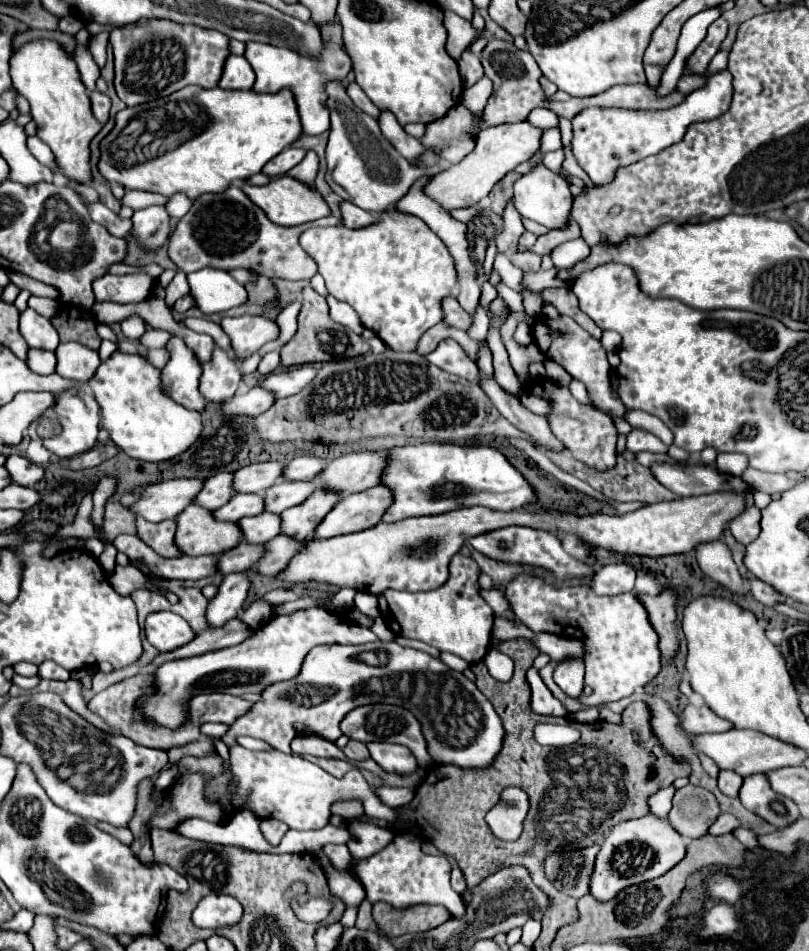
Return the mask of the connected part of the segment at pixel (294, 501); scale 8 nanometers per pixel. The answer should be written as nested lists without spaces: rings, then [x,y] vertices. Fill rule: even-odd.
[[[283,481],[283,483],[275,483],[269,489],[265,489],[265,493],[263,493],[265,511],[279,515],[281,511],[303,503],[315,489],[317,487],[315,487],[313,481],[297,481],[297,483]]]

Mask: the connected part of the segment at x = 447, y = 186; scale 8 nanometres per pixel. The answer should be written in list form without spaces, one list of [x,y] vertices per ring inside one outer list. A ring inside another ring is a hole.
[[[527,121],[487,127],[479,133],[475,149],[461,163],[449,165],[441,173],[431,175],[423,191],[433,201],[437,201],[445,211],[477,205],[489,195],[495,183],[501,177],[505,177],[505,173],[515,169],[519,163],[527,161],[533,155],[533,151],[539,151],[539,139],[541,139],[541,129],[529,125]]]

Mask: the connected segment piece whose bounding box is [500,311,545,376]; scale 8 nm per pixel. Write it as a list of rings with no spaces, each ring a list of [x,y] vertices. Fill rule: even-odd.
[[[513,311],[506,322],[500,327],[500,334],[509,355],[509,360],[514,371],[519,376],[528,375],[528,366],[533,361],[543,362],[545,355],[539,350],[536,344],[531,343],[525,347],[518,345],[512,336],[519,323],[525,322],[526,312]]]

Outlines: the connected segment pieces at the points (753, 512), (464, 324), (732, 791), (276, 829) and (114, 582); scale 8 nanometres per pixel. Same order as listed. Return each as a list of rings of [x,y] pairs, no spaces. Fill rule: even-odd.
[[[751,507],[749,511],[743,511],[741,515],[737,515],[735,519],[731,519],[729,523],[729,529],[733,533],[733,537],[743,543],[743,545],[749,545],[751,541],[755,541],[761,533],[761,527],[759,527],[759,521],[761,521],[761,511],[757,507]]]
[[[445,297],[441,301],[441,309],[443,309],[443,323],[451,325],[451,327],[457,327],[457,329],[467,329],[471,325],[471,317],[461,309],[459,301],[455,297]]]
[[[719,771],[719,789],[723,795],[731,797],[731,799],[737,799],[739,797],[739,789],[741,789],[741,783],[743,783],[743,777],[739,775],[733,775],[733,771]]]
[[[263,819],[263,821],[261,821],[261,833],[265,833],[265,839],[267,839],[273,847],[279,845],[281,837],[285,835],[285,831],[287,831],[285,823],[281,823],[281,821],[277,821],[277,819]]]
[[[127,565],[127,567],[115,567],[115,573],[111,575],[111,587],[119,593],[119,595],[129,595],[133,589],[137,587],[151,587],[149,585],[149,577],[145,577],[137,567]]]

